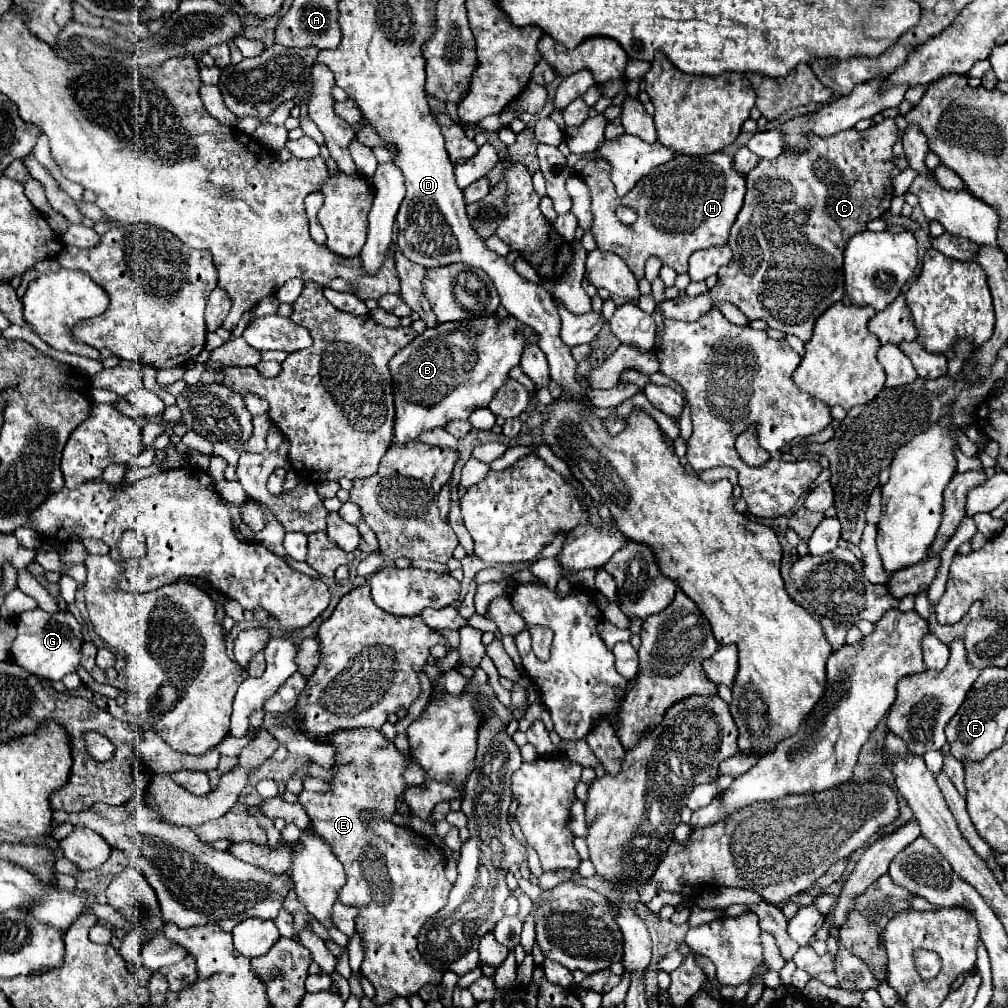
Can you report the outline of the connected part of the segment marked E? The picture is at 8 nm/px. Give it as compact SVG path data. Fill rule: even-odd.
M352 729L352 731L338 731L330 737L330 743L338 749L336 755L336 777L330 783L328 793L300 793L300 805L308 811L312 819L312 829L318 831L330 847L334 847L334 855L344 865L346 871L346 885L340 889L340 901L346 905L358 905L360 915L356 919L356 931L364 943L364 961L362 961L362 975L366 975L374 989L376 997L372 999L376 1007L386 1005L394 997L412 997L424 985L440 985L442 971L430 967L426 959L422 959L418 951L418 931L420 927L436 915L446 903L452 883L444 875L444 855L438 847L430 847L430 843L408 827L394 825L390 815L398 811L398 799L404 799L404 777L402 771L408 761L412 761L410 753L400 753L394 743L386 741L378 729ZM366 813L374 813L380 817L378 821L364 823Z

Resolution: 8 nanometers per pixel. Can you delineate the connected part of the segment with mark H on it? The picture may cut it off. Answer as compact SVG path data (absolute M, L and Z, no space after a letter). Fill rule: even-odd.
M726 153L676 155L668 163L654 167L650 175L624 197L616 195L610 181L610 165L602 159L592 159L576 177L590 189L590 231L598 249L622 257L636 279L644 277L644 263L650 255L658 255L662 263L676 269L676 273L686 273L688 259L694 251L724 245L746 193L744 175L734 169L734 157ZM634 205L644 205L644 213L638 213L632 225L624 225L616 217L616 209L630 207L636 211Z

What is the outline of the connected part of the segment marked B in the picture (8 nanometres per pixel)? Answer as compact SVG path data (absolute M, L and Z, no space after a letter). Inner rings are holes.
M480 317L480 319L466 319L466 321L456 321L456 323L440 323L434 329L426 329L422 335L418 335L412 343L408 343L404 349L400 349L388 363L390 373L392 373L392 381L394 381L394 401L396 401L396 421L394 421L394 443L408 443L408 441L416 441L418 435L422 431L432 431L436 427L446 427L448 421L452 419L468 419L470 413L474 411L474 407L486 407L490 403L490 399L494 397L494 393L508 381L508 371L520 363L520 355L526 343L536 343L538 337L532 333L530 327L522 327L522 323L514 317L506 317L498 323L496 317Z

